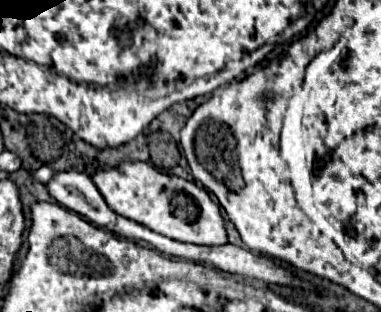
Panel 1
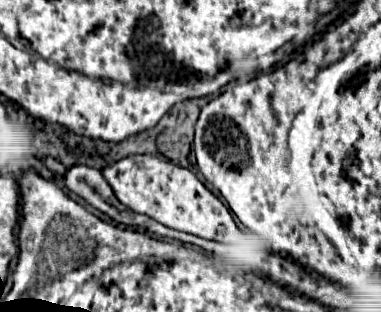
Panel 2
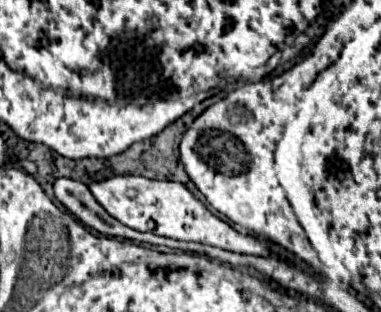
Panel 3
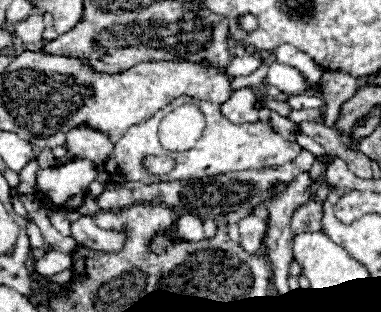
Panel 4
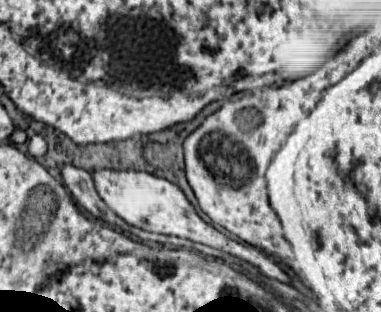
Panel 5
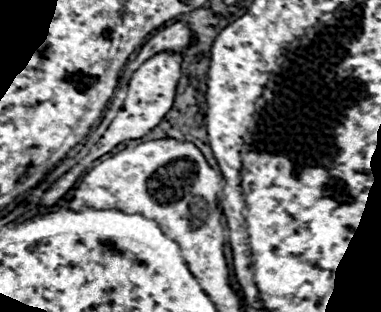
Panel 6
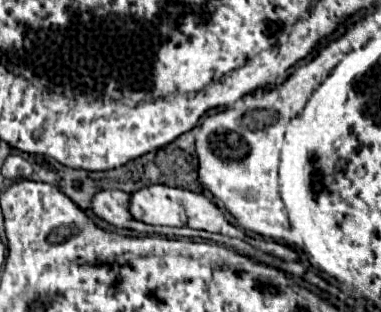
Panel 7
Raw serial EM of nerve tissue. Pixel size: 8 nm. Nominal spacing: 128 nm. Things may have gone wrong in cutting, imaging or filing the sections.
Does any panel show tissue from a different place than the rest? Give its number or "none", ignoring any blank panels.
4

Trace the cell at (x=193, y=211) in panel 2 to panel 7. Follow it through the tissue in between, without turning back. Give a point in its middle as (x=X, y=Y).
(x=158, y=205)

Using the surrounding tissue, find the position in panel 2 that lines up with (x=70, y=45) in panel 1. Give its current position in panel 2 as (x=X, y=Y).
(x=88, y=38)

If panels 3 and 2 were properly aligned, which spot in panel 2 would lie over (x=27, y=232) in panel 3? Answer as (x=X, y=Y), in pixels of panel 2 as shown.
(x=42, y=223)

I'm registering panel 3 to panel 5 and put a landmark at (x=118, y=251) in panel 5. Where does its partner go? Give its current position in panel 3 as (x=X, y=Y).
(x=127, y=256)

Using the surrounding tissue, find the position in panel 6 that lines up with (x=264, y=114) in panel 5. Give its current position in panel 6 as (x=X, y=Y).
(x=201, y=224)

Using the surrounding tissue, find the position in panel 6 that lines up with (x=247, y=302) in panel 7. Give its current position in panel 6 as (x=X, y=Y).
(x=27, y=140)

